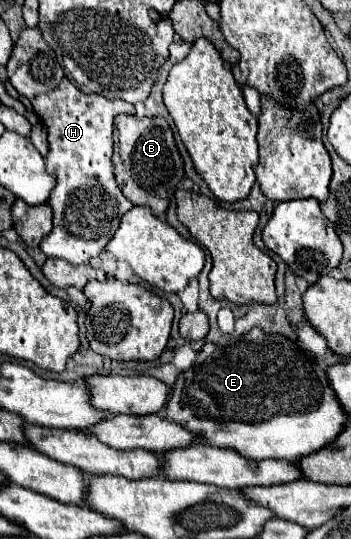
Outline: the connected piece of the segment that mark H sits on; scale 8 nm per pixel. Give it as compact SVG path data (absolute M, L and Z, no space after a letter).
M63 78L53 92L41 94L35 100L31 100L31 104L35 114L43 120L49 134L49 154L45 158L47 172L57 178L57 184L47 200L47 204L53 210L53 230L47 238L43 238L41 250L51 258L61 258L67 260L69 264L79 266L95 258L107 246L107 242L117 232L123 214L133 208L133 204L123 196L123 192L115 182L111 156L113 156L113 118L119 114L135 114L135 108L125 100L107 100L97 94L81 94L81 90L77 90L67 78Z

